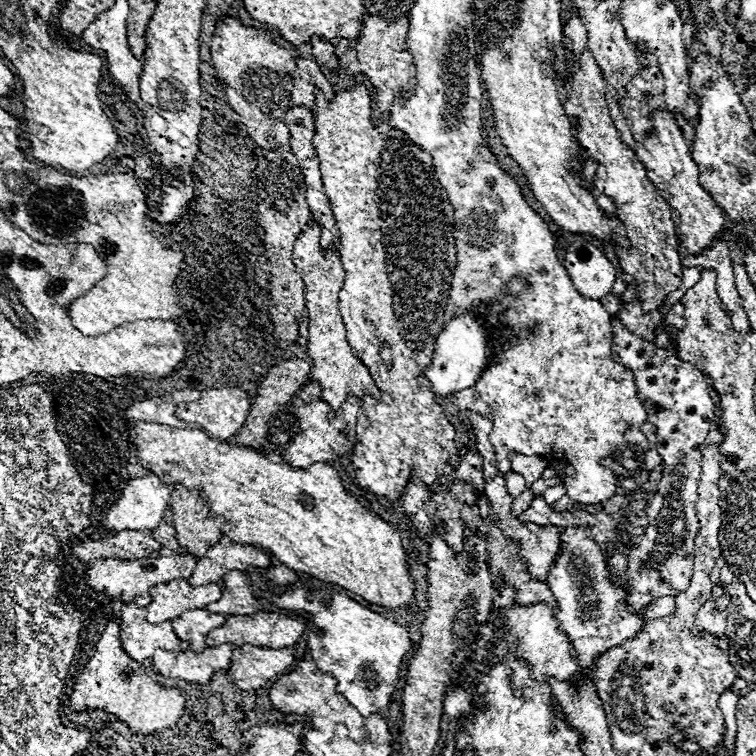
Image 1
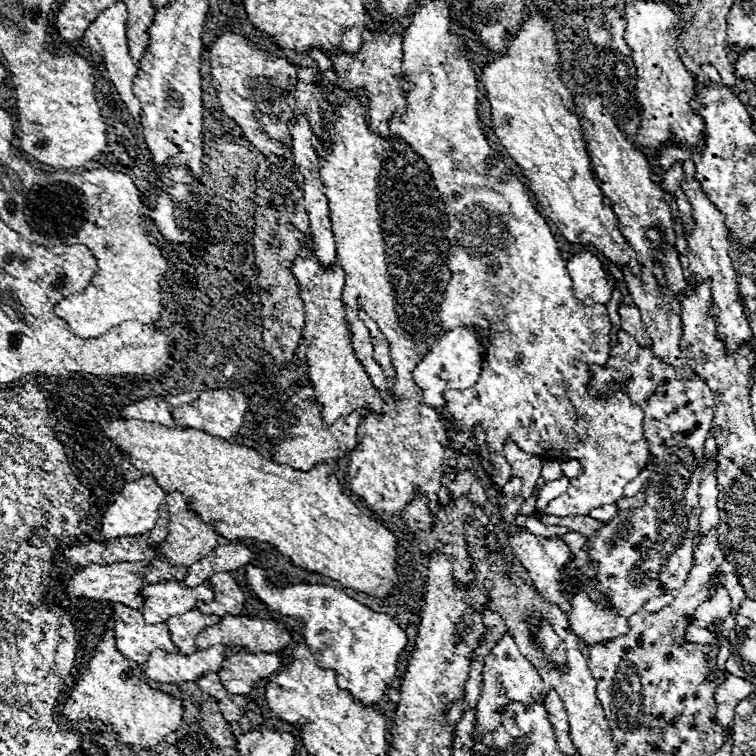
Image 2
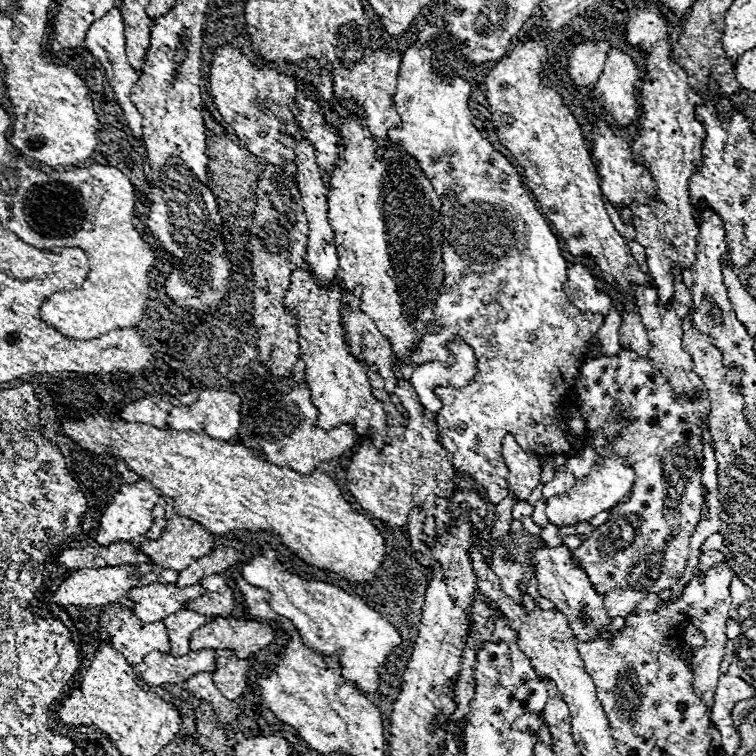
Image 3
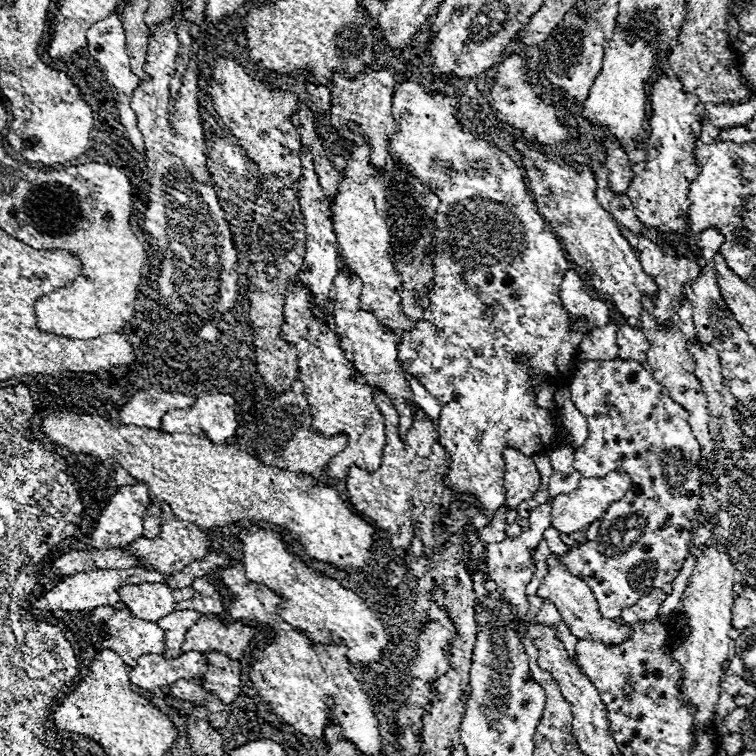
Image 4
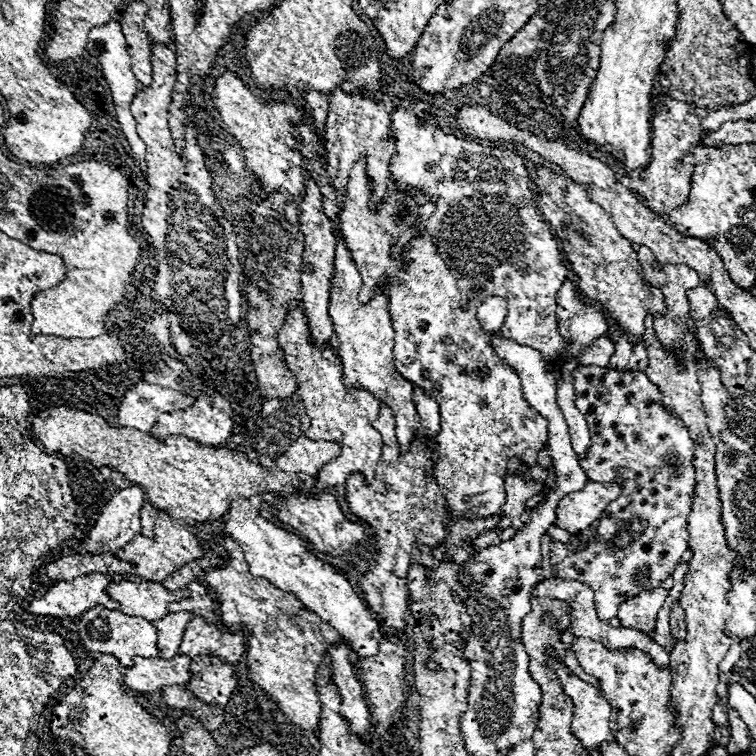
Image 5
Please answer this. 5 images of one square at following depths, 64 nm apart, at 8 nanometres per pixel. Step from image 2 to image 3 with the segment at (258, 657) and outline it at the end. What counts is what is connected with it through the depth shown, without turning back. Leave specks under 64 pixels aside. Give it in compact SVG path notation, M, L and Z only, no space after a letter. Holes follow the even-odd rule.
M218 650L218 664L216 664L216 672L212 674L222 694L234 700L244 694L246 680L252 670L254 670L254 662L250 658L240 660L236 654L228 656L228 650Z

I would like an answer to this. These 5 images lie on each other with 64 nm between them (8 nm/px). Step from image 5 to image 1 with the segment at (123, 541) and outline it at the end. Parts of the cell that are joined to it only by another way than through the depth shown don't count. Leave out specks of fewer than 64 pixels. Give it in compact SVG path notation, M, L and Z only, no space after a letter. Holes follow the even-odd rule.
M148 474L144 478L130 480L126 484L124 494L110 508L110 512L106 516L108 532L116 534L120 530L154 530L162 522L164 512L170 508L170 494L172 494L172 490L174 490L174 486L172 484L164 484L156 474Z

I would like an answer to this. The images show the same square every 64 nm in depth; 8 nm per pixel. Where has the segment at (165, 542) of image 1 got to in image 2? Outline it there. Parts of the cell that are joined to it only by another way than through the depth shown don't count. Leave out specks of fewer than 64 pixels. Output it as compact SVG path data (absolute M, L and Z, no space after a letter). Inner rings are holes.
M162 506L162 508L160 508L160 518L158 518L156 526L150 530L148 538L150 538L152 542L160 544L160 542L166 540L166 536L168 536L168 510Z

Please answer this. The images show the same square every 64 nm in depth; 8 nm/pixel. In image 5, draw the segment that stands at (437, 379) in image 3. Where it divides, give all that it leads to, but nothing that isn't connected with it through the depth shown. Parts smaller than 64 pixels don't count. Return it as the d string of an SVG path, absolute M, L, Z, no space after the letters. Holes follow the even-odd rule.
M416 384L412 386L414 388L414 398L416 398L416 410L418 410L418 416L420 416L420 424L422 424L422 432L432 440L436 442L436 436L440 432L440 406L438 402L428 396L422 388L418 388Z

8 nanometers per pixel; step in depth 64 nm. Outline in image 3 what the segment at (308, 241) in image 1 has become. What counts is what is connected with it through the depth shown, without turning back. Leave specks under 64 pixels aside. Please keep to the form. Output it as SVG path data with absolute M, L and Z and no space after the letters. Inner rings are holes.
M296 268L292 272L292 288L286 296L286 306L296 308L300 316L298 324L298 344L302 358L306 362L306 382L312 392L312 404L318 408L318 422L320 428L336 428L338 424L354 422L356 436L362 438L364 434L374 434L372 444L380 448L386 436L386 414L382 402L374 398L366 368L350 354L350 348L344 338L342 328L342 280L332 278L328 286L318 286L316 278L312 276L310 268Z

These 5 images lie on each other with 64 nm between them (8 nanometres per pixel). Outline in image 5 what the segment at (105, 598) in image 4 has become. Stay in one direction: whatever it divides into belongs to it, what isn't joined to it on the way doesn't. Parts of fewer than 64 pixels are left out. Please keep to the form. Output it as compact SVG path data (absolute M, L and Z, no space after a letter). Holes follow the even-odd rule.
M108 572L108 574L84 574L84 576L78 576L74 580L60 580L56 582L42 598L36 598L32 600L32 604L28 606L28 612L30 614L36 614L36 616L56 616L56 618L72 618L72 616L78 616L82 614L84 610L90 610L94 606L108 606L108 610L116 610L118 608L118 602L108 598L106 594L106 586L110 582L140 582L144 578L136 576L136 572L128 572L128 574L118 574L118 572Z

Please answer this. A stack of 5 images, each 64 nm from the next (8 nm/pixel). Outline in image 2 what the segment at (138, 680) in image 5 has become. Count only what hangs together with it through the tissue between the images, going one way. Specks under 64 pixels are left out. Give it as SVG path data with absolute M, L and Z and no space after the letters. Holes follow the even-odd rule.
M212 646L188 656L154 650L144 666L144 674L146 678L154 678L158 682L168 682L168 684L196 682L196 678L208 672L218 672L224 658L226 658L226 646Z

